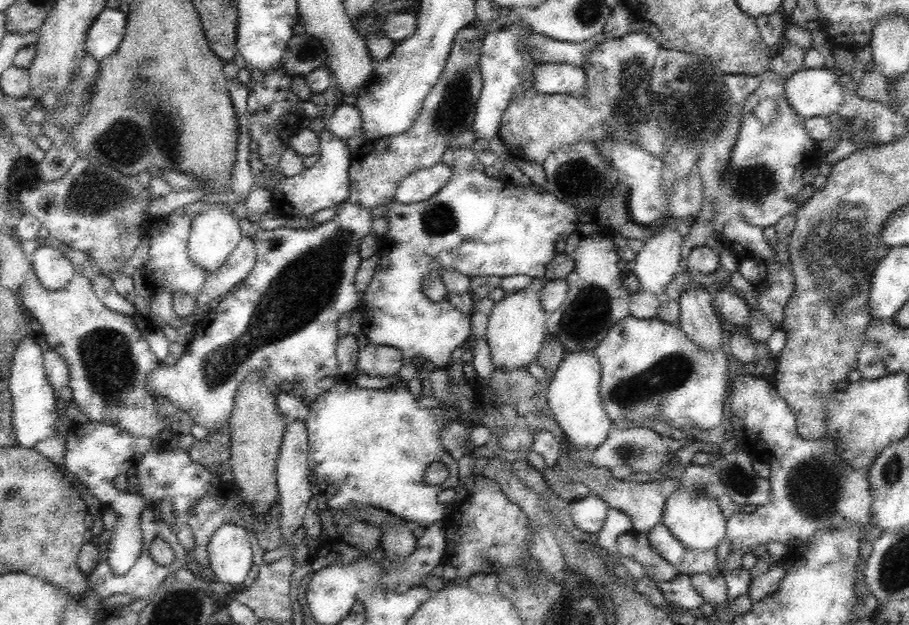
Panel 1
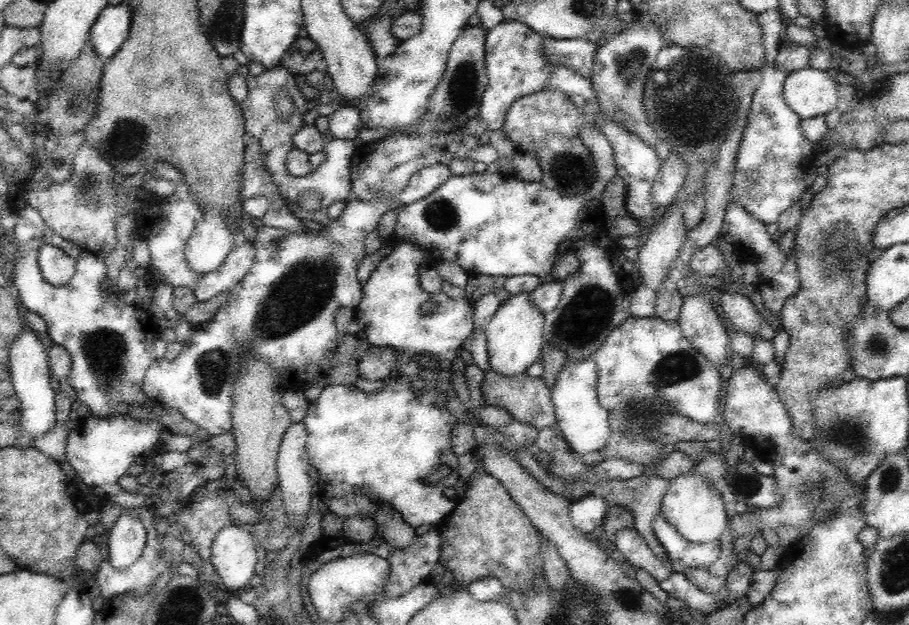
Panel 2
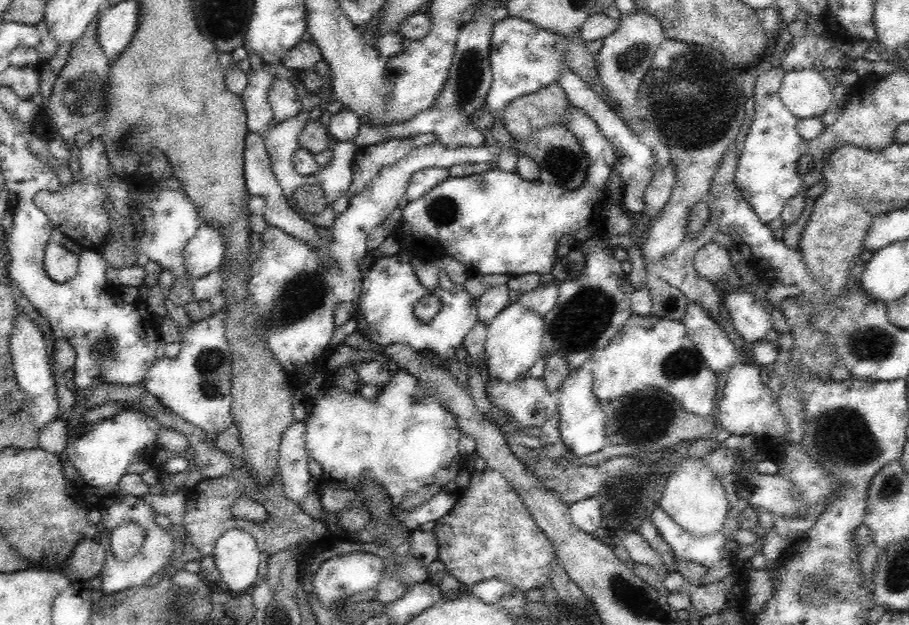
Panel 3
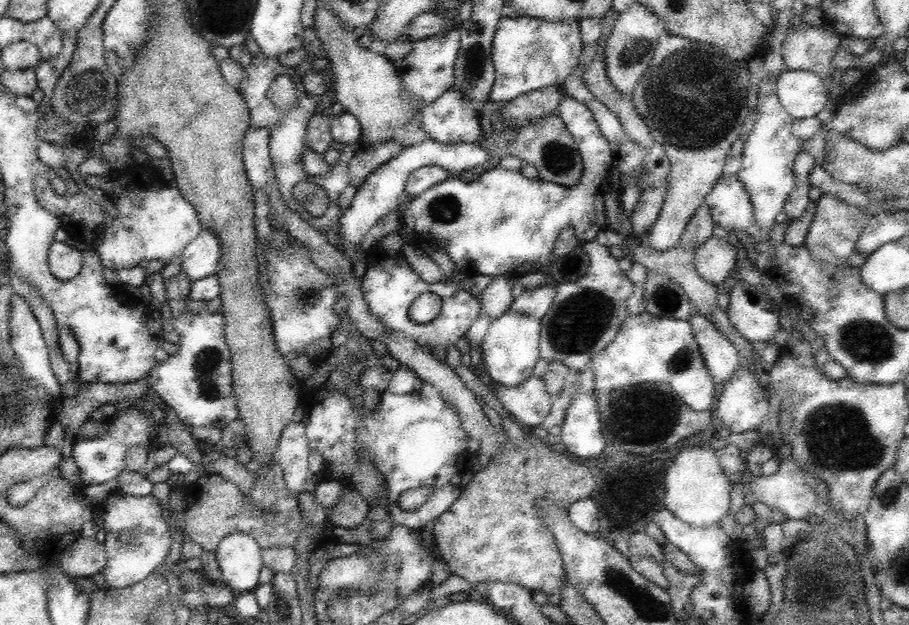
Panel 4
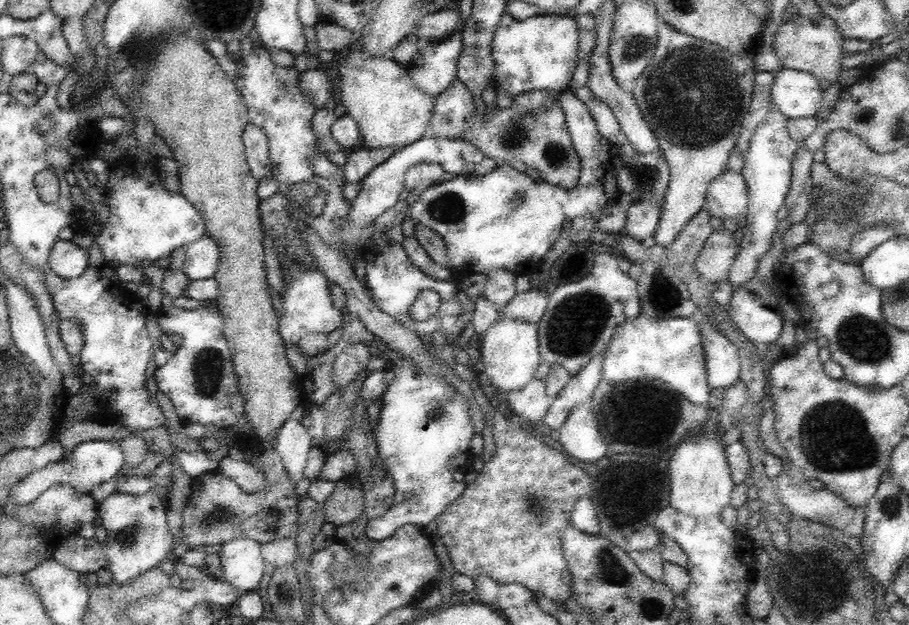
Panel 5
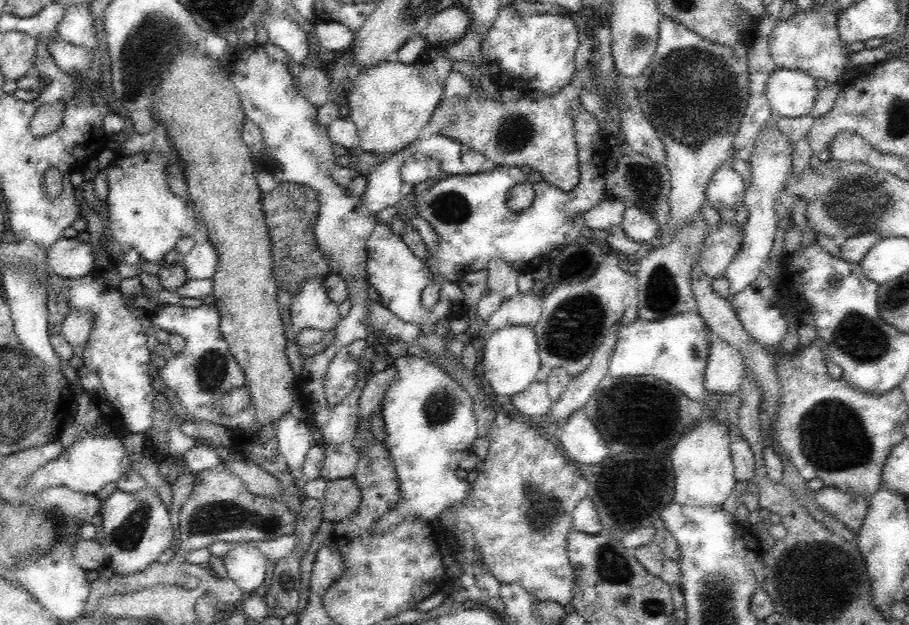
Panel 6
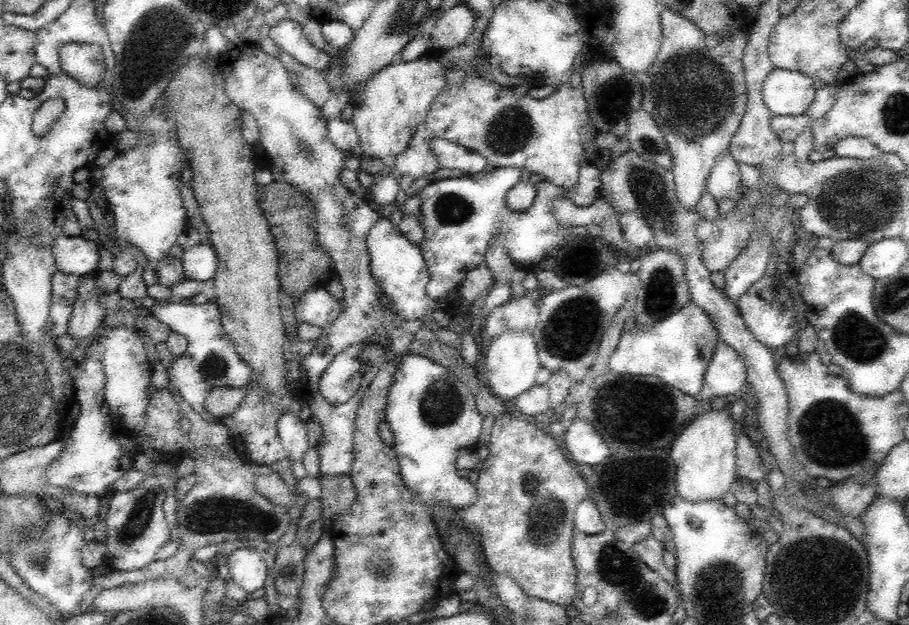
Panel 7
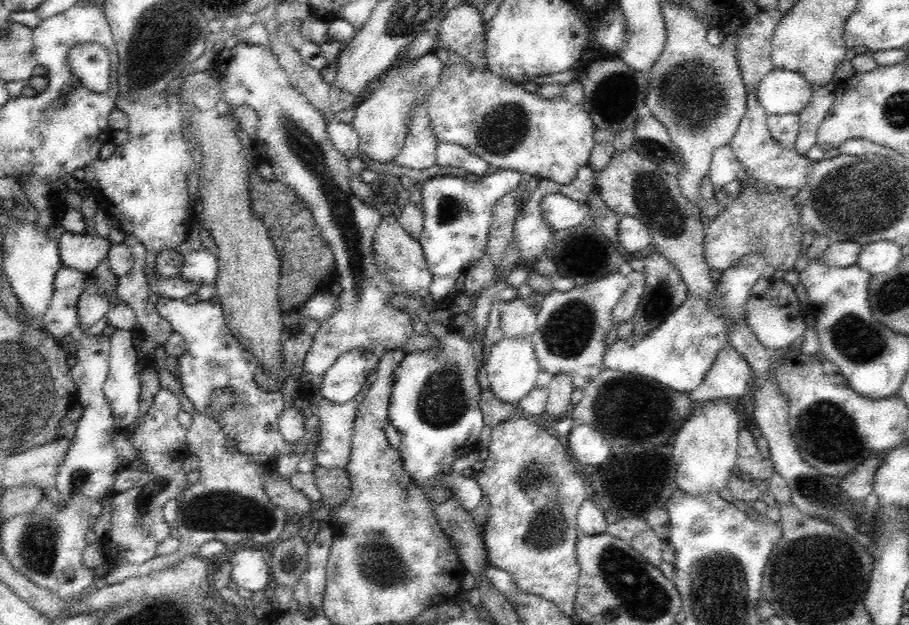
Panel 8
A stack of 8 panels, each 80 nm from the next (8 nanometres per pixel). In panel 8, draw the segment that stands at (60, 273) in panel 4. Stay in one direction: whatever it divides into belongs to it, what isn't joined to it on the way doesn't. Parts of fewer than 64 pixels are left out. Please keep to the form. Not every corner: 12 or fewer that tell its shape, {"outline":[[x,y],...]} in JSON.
{"outline":[[64,232],[61,266],[92,273],[109,237]]}

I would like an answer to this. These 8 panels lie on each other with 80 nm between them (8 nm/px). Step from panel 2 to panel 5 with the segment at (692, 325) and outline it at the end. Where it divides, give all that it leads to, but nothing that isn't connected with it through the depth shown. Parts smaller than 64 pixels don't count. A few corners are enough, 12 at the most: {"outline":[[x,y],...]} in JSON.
{"outline":[[700,318],[707,382],[728,390],[740,381],[738,347]]}

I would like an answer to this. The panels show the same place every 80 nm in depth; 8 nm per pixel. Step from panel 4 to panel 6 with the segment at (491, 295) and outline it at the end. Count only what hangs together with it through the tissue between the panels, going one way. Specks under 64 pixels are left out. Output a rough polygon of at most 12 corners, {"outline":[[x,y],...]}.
{"outline":[[490,260],[487,290],[503,300],[519,293],[519,274],[505,260]]}

